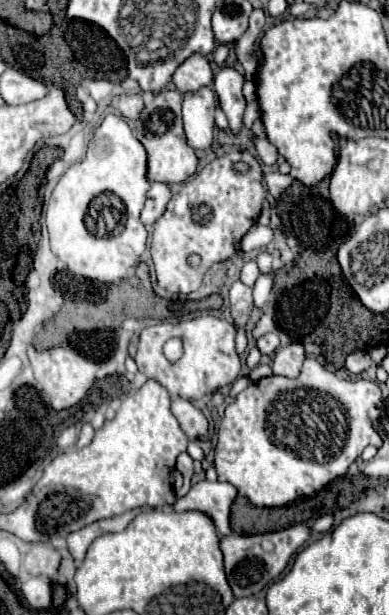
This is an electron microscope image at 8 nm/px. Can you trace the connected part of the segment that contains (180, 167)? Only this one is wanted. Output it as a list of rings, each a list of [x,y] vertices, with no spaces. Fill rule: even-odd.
[[[165,89],[153,97],[135,121],[135,137],[147,149],[147,179],[159,183],[185,183],[197,169],[197,155],[185,143],[181,121],[181,95],[177,89]]]

